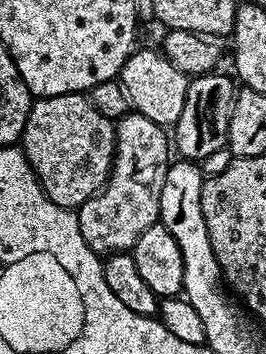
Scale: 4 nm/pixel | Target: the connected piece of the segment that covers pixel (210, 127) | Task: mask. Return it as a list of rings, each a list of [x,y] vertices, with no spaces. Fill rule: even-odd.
[[[220,74],[198,75],[189,82],[186,105],[182,109],[182,117],[178,117],[174,128],[175,150],[177,147],[184,154],[181,156],[185,160],[208,159],[211,155],[218,154],[220,150],[223,152],[228,146],[230,117],[236,104],[238,87],[231,74],[228,74],[229,76]]]

